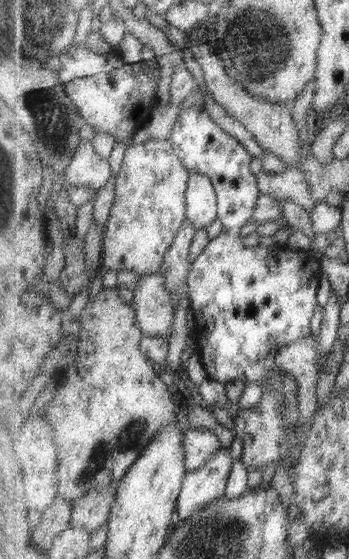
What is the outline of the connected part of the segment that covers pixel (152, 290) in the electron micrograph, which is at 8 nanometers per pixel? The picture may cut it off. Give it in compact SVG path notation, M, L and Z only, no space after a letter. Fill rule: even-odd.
M160 273L143 275L132 291L135 300L131 303L137 314L137 323L145 335L169 337L175 320L173 296Z

